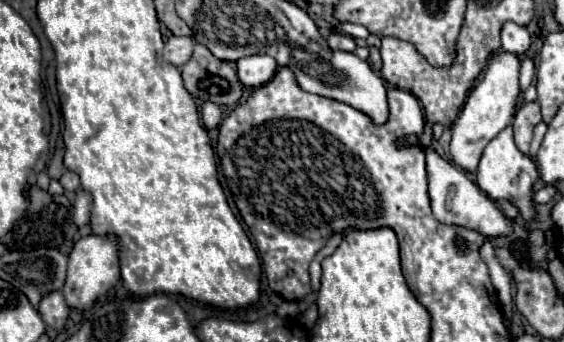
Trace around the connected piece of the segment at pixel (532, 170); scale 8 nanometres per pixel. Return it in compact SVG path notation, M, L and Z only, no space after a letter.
M511 125L507 129L503 129L483 151L483 157L481 157L481 163L479 163L479 169L475 173L477 177L477 185L481 191L485 191L493 201L509 201L513 203L517 209L519 209L519 215L525 219L525 221L533 221L535 219L535 201L533 201L533 185L537 183L539 179L539 171L537 171L537 165L535 161L521 153L513 141L513 131L511 131Z

